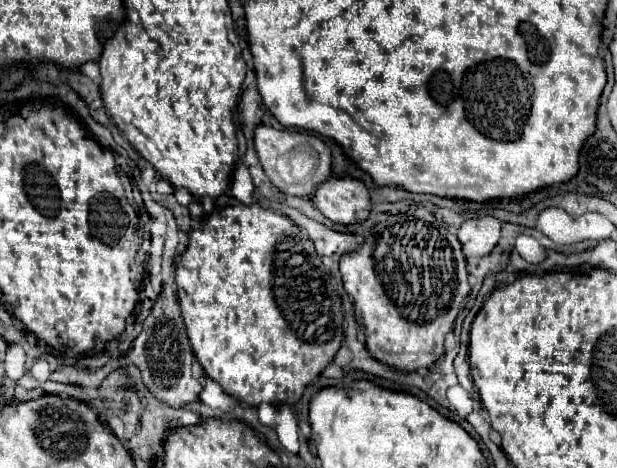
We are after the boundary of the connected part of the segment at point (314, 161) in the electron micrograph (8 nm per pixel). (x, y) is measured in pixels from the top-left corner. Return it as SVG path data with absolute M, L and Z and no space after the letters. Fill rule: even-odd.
M271 126L255 128L255 150L269 180L285 194L311 198L319 184L331 176L331 150L313 134L281 132Z

